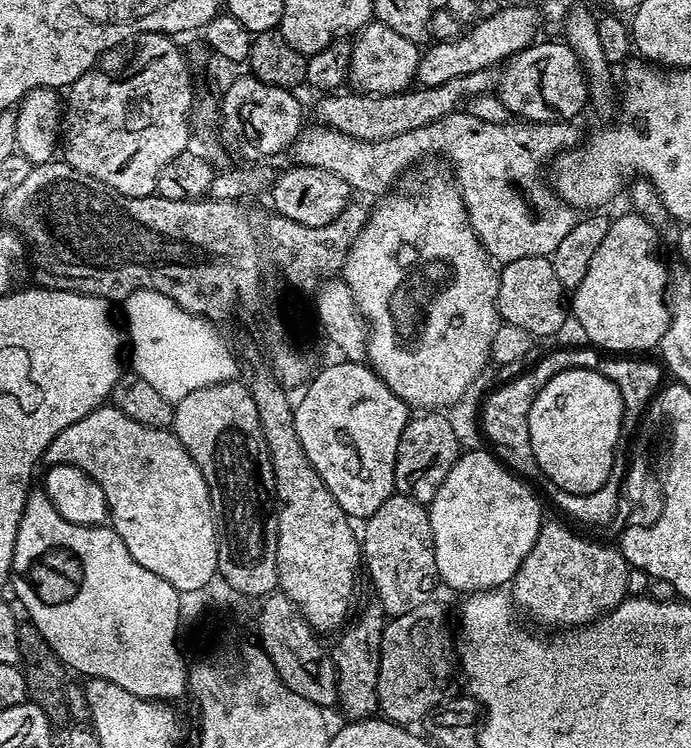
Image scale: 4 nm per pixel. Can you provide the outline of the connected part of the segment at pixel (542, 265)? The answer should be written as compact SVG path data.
M547 256L518 258L499 269L496 309L503 323L519 326L533 338L552 336L564 324L566 316L566 290L554 274L554 266Z

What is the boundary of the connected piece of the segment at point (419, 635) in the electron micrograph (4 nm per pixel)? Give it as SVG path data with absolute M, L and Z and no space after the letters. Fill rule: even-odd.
M430 598L422 606L389 619L384 626L380 643L380 665L378 666L378 690L376 702L378 712L385 720L401 726L412 726L415 720L429 715L432 709L449 699L448 687L452 684L452 664L454 668L454 648L448 645L448 616L436 598Z

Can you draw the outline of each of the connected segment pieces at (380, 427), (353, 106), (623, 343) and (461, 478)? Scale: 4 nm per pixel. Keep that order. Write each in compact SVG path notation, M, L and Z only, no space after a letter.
M341 359L339 363L328 364L321 372L319 369L308 381L302 392L304 397L295 401L293 426L306 458L313 464L330 494L334 494L338 506L342 506L349 518L363 522L396 492L394 466L402 430L410 419L410 409L402 398L398 398L383 384L367 363L346 359Z
M483 68L474 70L474 74L462 74L458 78L450 78L450 82L442 82L442 86L430 88L416 86L411 90L392 95L328 94L320 98L324 100L317 102L316 116L323 127L333 128L334 131L346 134L355 140L385 140L394 138L394 134L406 134L406 130L418 130L418 126L426 126L438 118L448 116L473 97L491 93L497 84L497 73L492 68Z
M635 214L613 219L606 230L602 246L590 258L590 267L586 269L586 278L571 293L570 312L576 315L580 328L589 336L597 349L612 354L644 354L647 348L655 349L662 334L668 329L670 315L668 268L660 261L660 244L656 241L657 225Z
M476 448L467 452L456 457L450 474L446 474L446 482L438 486L438 494L434 494L431 504L427 505L430 526L434 530L436 576L463 594L503 589L522 566L526 554L530 554L540 525L546 519L546 513L540 509L541 497L532 493L528 485L531 483L521 479L491 451Z

